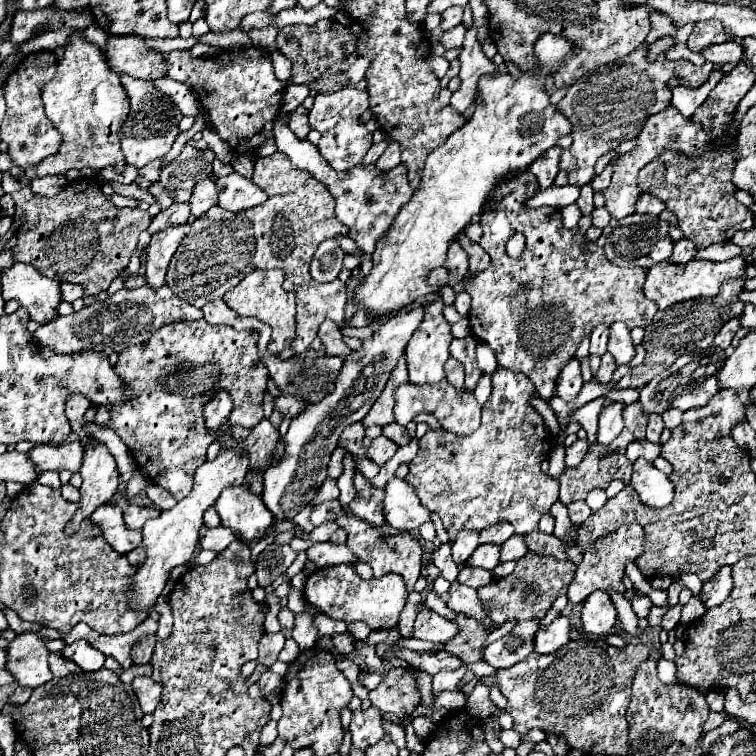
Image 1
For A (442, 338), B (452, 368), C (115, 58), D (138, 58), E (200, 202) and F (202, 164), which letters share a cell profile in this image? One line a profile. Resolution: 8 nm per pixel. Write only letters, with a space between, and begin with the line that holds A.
A
B
C D
E
F

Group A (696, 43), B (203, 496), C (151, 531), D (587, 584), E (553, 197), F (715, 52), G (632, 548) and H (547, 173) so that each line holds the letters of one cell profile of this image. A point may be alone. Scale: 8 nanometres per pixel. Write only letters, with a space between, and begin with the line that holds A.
A
B C
D G
E
F
H

